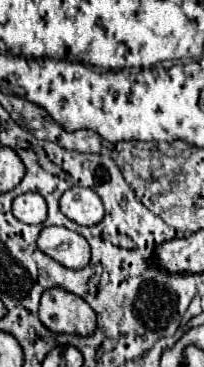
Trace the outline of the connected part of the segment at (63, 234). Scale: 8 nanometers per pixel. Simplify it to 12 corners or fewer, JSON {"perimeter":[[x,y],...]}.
{"perimeter":[[43,228],[37,246],[57,264],[85,268],[91,258],[81,234]]}

